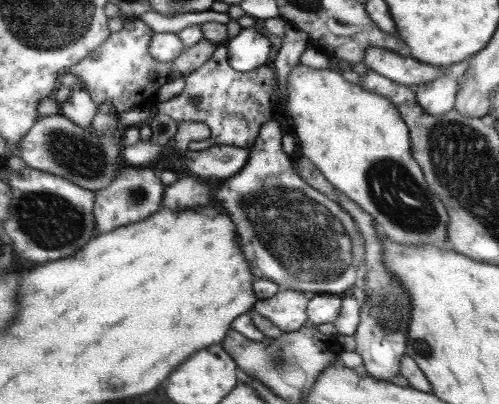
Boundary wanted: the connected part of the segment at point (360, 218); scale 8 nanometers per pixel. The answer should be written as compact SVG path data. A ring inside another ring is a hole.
M337 192L334 202L345 210L356 224L358 233L364 238L364 262L361 269L360 285L363 288L365 299L359 310L359 321L356 325L353 338L355 352L362 359L366 377L382 381L390 381L399 374L400 357L405 354L406 333L408 330L410 303L406 291L394 280L381 261L380 230L376 230L373 218L356 208L356 204L346 198L343 193Z

